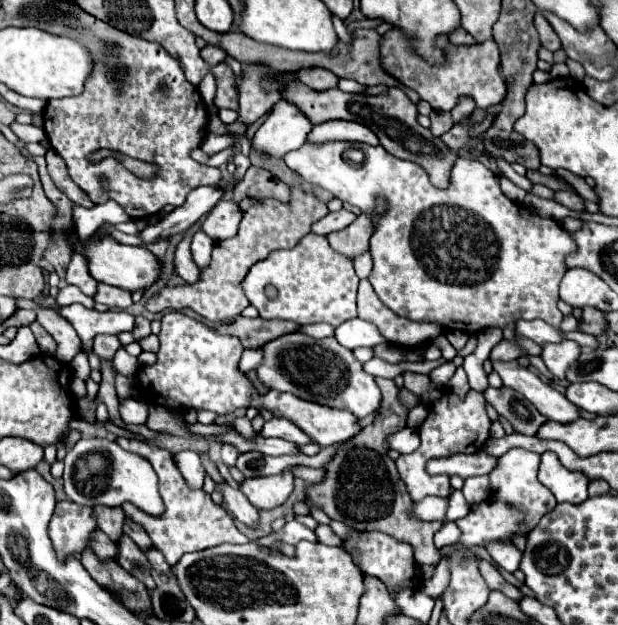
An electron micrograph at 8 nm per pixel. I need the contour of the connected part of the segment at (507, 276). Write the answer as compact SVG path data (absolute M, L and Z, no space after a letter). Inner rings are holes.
M343 141L323 143L323 145L309 145L309 143L305 143L297 153L287 153L283 159L285 159L287 167L297 171L307 183L329 191L333 197L341 199L343 203L351 203L351 205L359 207L363 213L367 213L371 217L371 221L373 221L373 235L369 239L369 253L371 253L371 259L373 259L373 271L369 275L369 281L371 281L373 289L377 291L379 299L393 313L397 313L401 317L407 317L411 321L439 323L439 327L443 327L445 331L459 329L459 331L471 333L471 335L481 331L481 329L485 329L485 327L501 327L503 329L505 325L509 325L509 321L517 321L517 319L543 319L545 323L549 323L551 327L561 331L563 315L557 309L557 301L559 301L557 287L559 287L559 281L561 281L563 273L567 271L565 259L567 259L567 255L571 255L571 251L575 251L575 239L571 239L571 233L567 229L563 229L557 221L543 219L543 217L530 214L528 210L525 211L523 209L521 204L507 199L503 195L503 191L501 191L499 177L495 177L495 173L491 169L487 169L481 161L471 159L471 157L457 157L455 163L453 163L453 169L451 169L449 187L447 189L437 189L429 181L429 175L427 175L427 171L423 171L423 167L419 167L417 163L411 163L411 161L405 161L405 159L399 159L399 157L387 153L381 145L371 147L371 145L365 145L365 143L343 143ZM355 149L363 153L363 161L353 161L351 159L351 151L355 151ZM375 199L383 199L385 201L385 213L375 215Z

